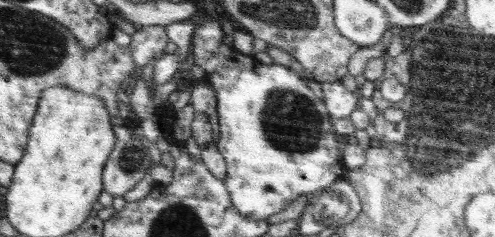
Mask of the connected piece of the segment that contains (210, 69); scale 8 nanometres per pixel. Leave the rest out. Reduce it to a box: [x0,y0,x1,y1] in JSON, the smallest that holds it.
[191,17,344,221]

